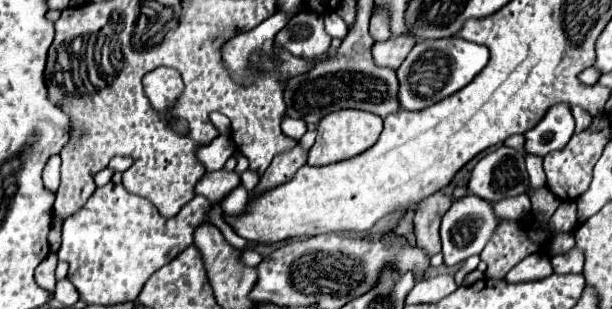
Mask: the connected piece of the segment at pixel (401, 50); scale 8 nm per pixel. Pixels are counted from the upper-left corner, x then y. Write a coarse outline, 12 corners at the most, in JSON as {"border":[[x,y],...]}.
{"border":[[407,35],[375,43],[375,65],[397,69],[417,41]]}

